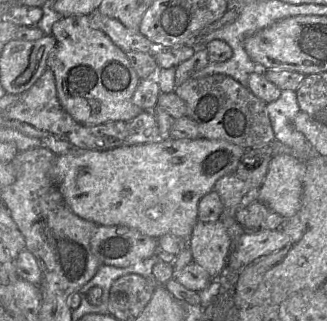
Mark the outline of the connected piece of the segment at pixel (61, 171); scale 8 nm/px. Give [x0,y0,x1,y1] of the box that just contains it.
[50,139,245,275]

